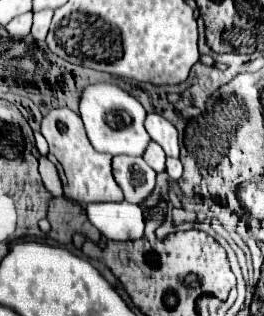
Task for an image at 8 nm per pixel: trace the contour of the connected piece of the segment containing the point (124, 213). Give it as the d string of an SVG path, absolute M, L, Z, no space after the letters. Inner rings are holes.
M89 203L87 205L89 221L109 239L129 241L139 239L143 235L143 215L141 205L135 203Z

